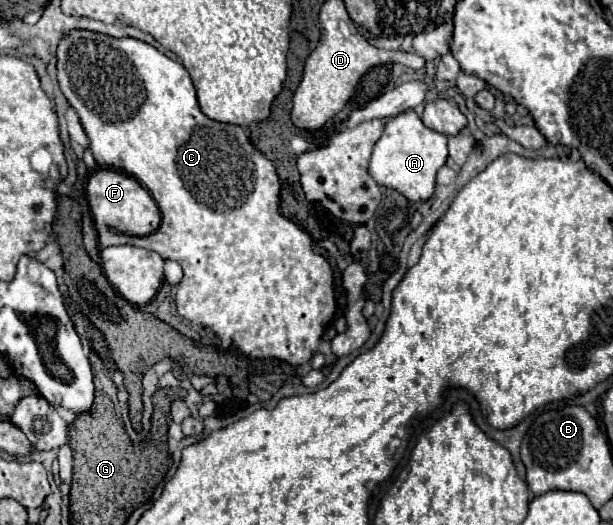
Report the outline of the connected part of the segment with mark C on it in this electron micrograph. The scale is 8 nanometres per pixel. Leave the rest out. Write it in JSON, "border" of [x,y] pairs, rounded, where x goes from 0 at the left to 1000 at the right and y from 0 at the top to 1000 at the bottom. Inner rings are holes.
{"border":[[[117,55],[114,63],[104,63],[101,74],[95,78],[95,93],[91,93],[91,143],[95,143],[95,158],[98,158],[104,185],[111,189],[111,196],[124,208],[124,215],[131,223],[131,234],[134,234],[144,265],[147,265],[147,288],[153,295],[157,310],[163,318],[196,322],[196,326],[215,333],[222,345],[228,345],[245,364],[245,371],[251,375],[251,383],[258,387],[258,398],[264,406],[261,432],[251,444],[235,448],[235,451],[212,451],[212,448],[189,444],[189,440],[173,444],[170,429],[157,429],[160,470],[173,474],[179,467],[222,467],[222,470],[235,470],[241,478],[258,482],[264,493],[290,497],[300,512],[300,528],[297,528],[297,535],[290,543],[290,558],[287,558],[290,596],[313,615],[326,615],[326,619],[349,627],[349,634],[362,646],[365,665],[378,661],[378,665],[385,665],[405,680],[457,684],[457,688],[467,688],[473,695],[493,695],[493,691],[506,688],[509,676],[515,672],[519,657],[522,657],[522,642],[529,634],[529,623],[538,615],[538,608],[548,592],[545,516],[525,486],[509,478],[506,448],[457,410],[457,341],[450,333],[450,322],[447,322],[440,303],[434,303],[421,284],[414,284],[414,276],[401,261],[398,246],[392,238],[378,238],[378,234],[352,234],[343,223],[336,223],[323,204],[320,170],[313,162],[307,135],[297,128],[297,120],[271,109],[268,101],[251,93],[248,86],[225,78],[225,74],[215,74],[215,70],[189,74],[179,67],[137,59],[137,55]]]}

